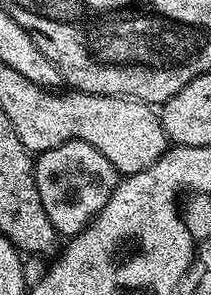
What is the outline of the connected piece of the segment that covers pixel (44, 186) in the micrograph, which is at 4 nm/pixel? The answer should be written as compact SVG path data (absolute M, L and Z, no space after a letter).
M72 139L63 145L55 145L55 149L47 149L36 156L33 165L35 185L39 189L39 201L43 201L43 209L55 228L58 236L72 237L78 235L83 228L107 205L111 193L117 187L119 176L111 161L99 153L91 145L87 145L81 139Z

